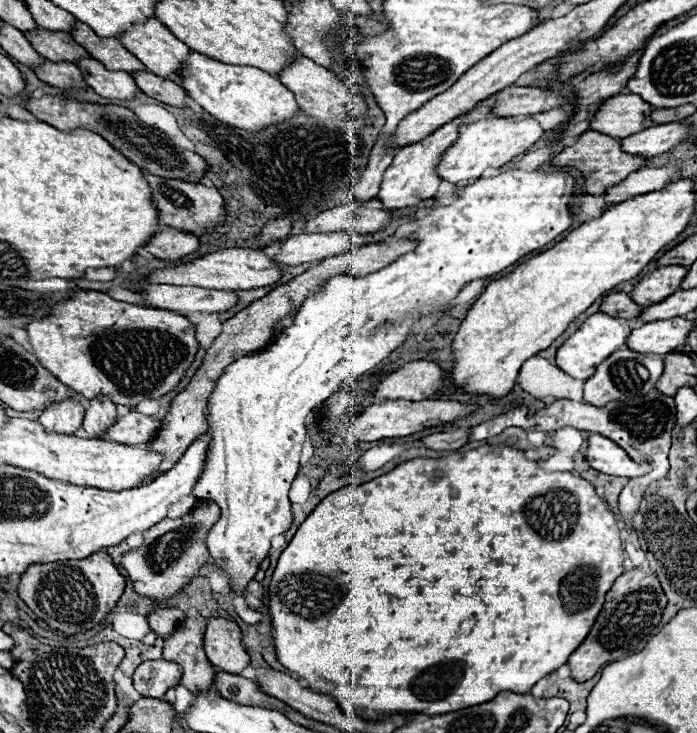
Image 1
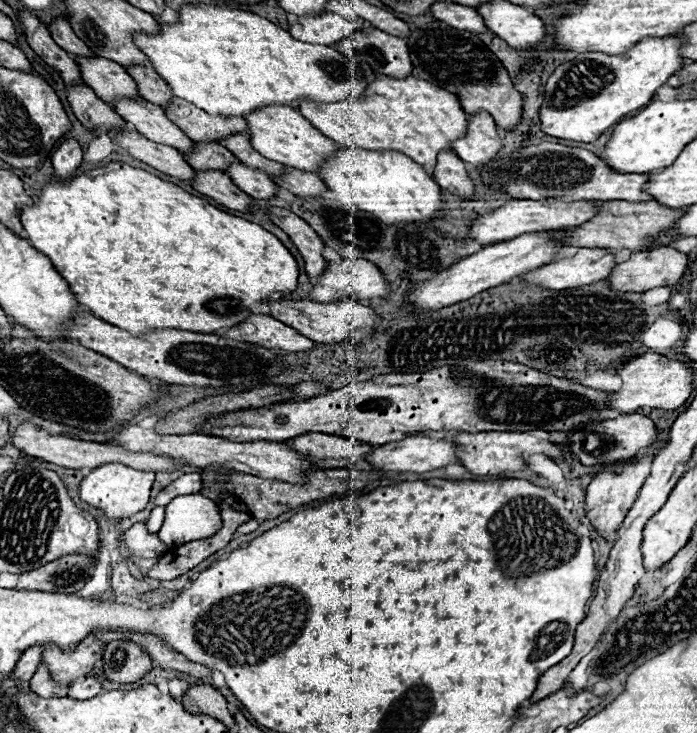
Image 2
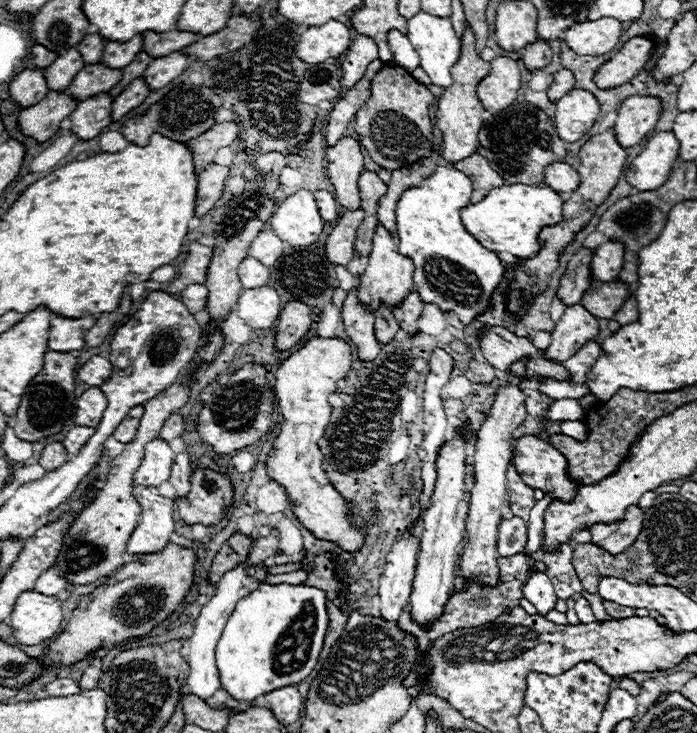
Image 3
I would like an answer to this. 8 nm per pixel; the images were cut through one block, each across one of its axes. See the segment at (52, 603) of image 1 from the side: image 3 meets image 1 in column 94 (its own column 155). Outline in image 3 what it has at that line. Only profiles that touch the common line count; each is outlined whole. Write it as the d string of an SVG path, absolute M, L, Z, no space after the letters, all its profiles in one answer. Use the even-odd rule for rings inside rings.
M168 544L162 552L140 556L138 562L122 566L116 576L110 576L92 594L80 600L80 606L72 612L66 630L50 644L50 650L40 656L40 660L46 666L68 666L84 660L90 652L102 646L126 640L130 636L148 634L182 604L194 578L194 562L194 550Z

